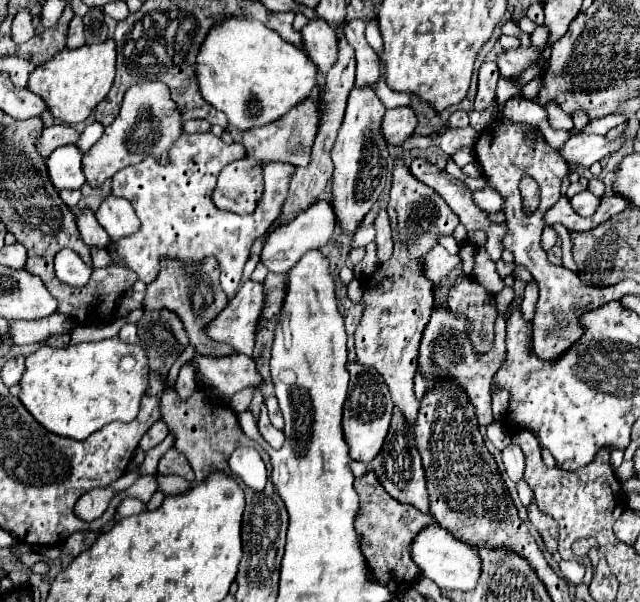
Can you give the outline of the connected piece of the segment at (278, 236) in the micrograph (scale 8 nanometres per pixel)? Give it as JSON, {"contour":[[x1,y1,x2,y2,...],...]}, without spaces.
{"contour":[[315,202,309,210,297,214,293,220,289,220,287,224,281,224,279,228,275,228,267,236,267,242,265,242,263,250,261,250,261,262,273,274,289,272,307,250,323,248,329,242,329,238,331,238,331,234,335,230,335,224,337,224,337,220,335,220,331,204,329,202]]}

